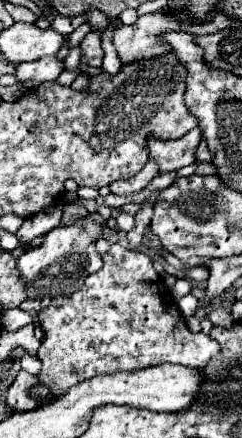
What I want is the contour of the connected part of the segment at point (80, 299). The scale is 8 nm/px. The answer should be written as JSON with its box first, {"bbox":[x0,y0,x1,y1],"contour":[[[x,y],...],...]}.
{"bbox":[38,243,220,397],"contour":[[[114,243],[102,261],[102,269],[92,273],[80,291],[54,299],[38,317],[44,331],[38,349],[42,361],[38,383],[46,385],[54,397],[96,375],[140,371],[162,363],[204,367],[208,359],[220,355],[220,345],[210,335],[192,333],[186,327],[176,301],[146,253]]]}

